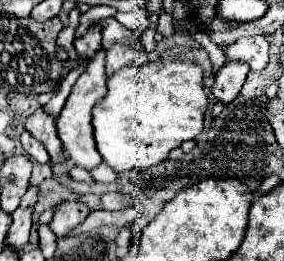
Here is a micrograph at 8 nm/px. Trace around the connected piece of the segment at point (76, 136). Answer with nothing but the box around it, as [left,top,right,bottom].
[56,49,106,171]

